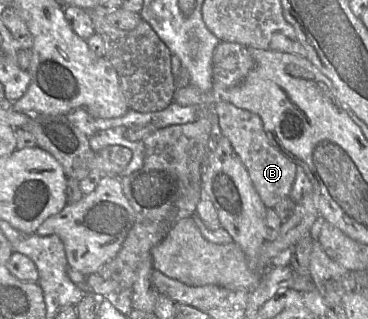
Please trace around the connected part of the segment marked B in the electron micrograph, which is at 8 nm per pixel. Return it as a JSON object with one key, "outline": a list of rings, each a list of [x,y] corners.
{"outline":[[[220,101],[214,105],[220,134],[226,137],[248,171],[252,184],[266,208],[273,208],[290,195],[297,164],[274,147],[265,133],[261,118],[250,111]]]}

